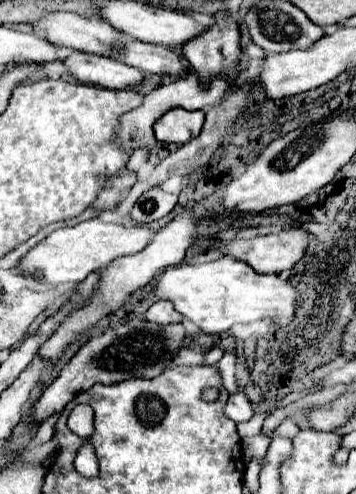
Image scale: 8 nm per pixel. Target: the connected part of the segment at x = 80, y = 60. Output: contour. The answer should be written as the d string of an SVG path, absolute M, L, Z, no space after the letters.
M73 51L63 59L63 63L79 83L99 85L107 89L125 89L145 77L143 71L125 65L123 61L81 51Z

